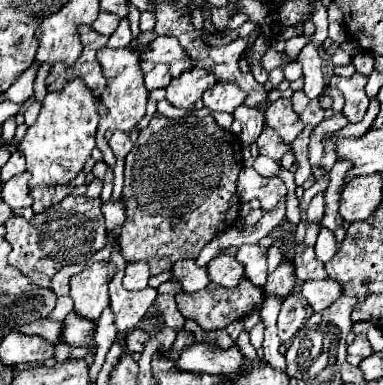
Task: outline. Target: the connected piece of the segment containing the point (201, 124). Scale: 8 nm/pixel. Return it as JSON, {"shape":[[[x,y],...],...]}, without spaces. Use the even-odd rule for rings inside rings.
{"shape":[[[157,113],[125,157],[125,189],[123,205],[127,209],[127,221],[123,223],[119,245],[125,261],[147,261],[151,275],[159,275],[171,269],[175,261],[197,259],[199,251],[211,243],[215,235],[229,229],[239,219],[239,195],[235,193],[235,181],[243,169],[243,157],[237,143],[237,135],[221,129],[215,119],[187,115],[183,119],[169,119]]]}

